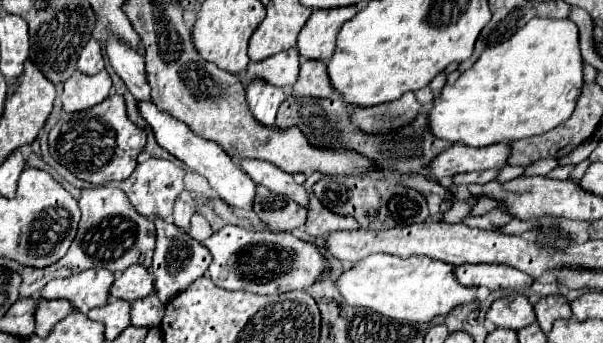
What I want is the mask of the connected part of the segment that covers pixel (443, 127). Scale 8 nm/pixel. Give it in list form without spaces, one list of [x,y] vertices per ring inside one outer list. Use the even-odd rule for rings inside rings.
[[[533,19],[507,41],[485,49],[471,69],[467,69],[453,85],[445,85],[433,101],[429,127],[435,137],[451,143],[483,147],[491,143],[511,143],[523,137],[541,135],[567,121],[581,95],[583,55],[579,47],[579,31],[571,19]]]

